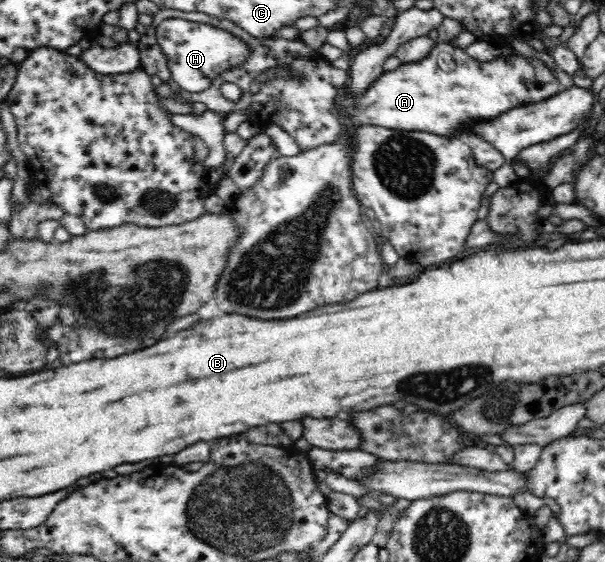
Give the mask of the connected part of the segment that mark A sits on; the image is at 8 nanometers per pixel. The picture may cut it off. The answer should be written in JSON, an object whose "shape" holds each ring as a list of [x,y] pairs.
{"shape":[[[438,41],[431,49],[431,53],[418,62],[402,63],[394,70],[383,71],[377,79],[369,83],[369,87],[361,95],[352,93],[350,86],[347,85],[343,87],[341,95],[337,95],[337,99],[333,100],[335,108],[338,108],[339,122],[343,127],[374,125],[394,130],[427,131],[451,137],[457,129],[471,125],[473,121],[497,117],[513,107],[543,101],[564,89],[551,68],[534,56],[527,58],[516,52],[506,56],[497,55],[492,60],[479,61],[465,54],[463,48],[450,42]]]}

